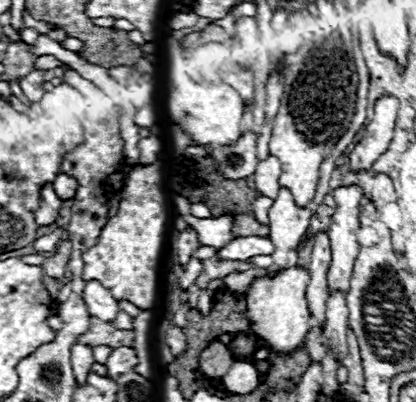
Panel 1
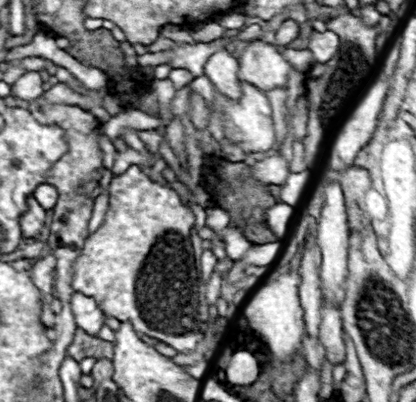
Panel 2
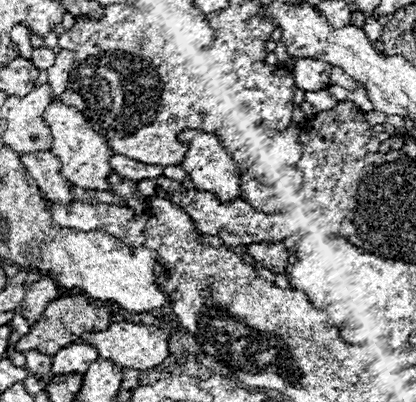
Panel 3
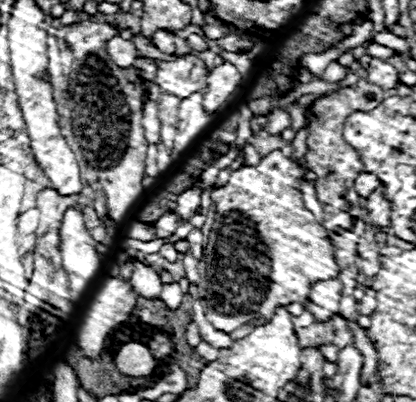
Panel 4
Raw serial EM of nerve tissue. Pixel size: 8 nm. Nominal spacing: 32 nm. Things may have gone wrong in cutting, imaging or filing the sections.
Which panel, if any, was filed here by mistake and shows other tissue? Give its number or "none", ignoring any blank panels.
3

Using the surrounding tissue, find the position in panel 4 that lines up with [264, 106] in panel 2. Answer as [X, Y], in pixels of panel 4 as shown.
[184, 111]

